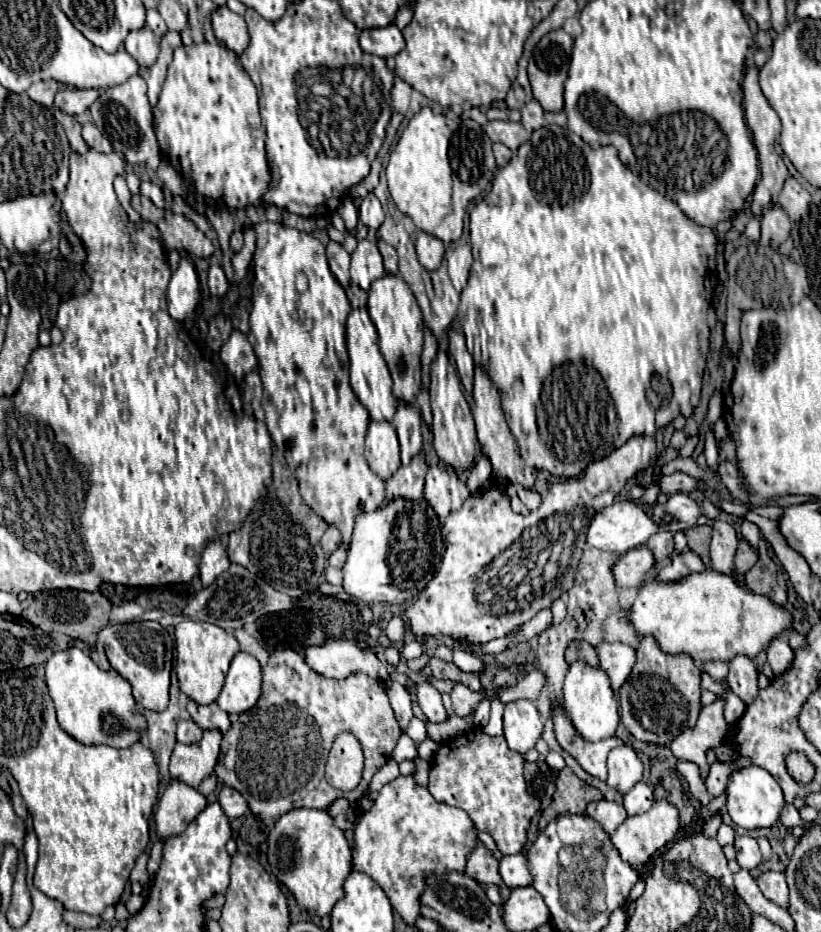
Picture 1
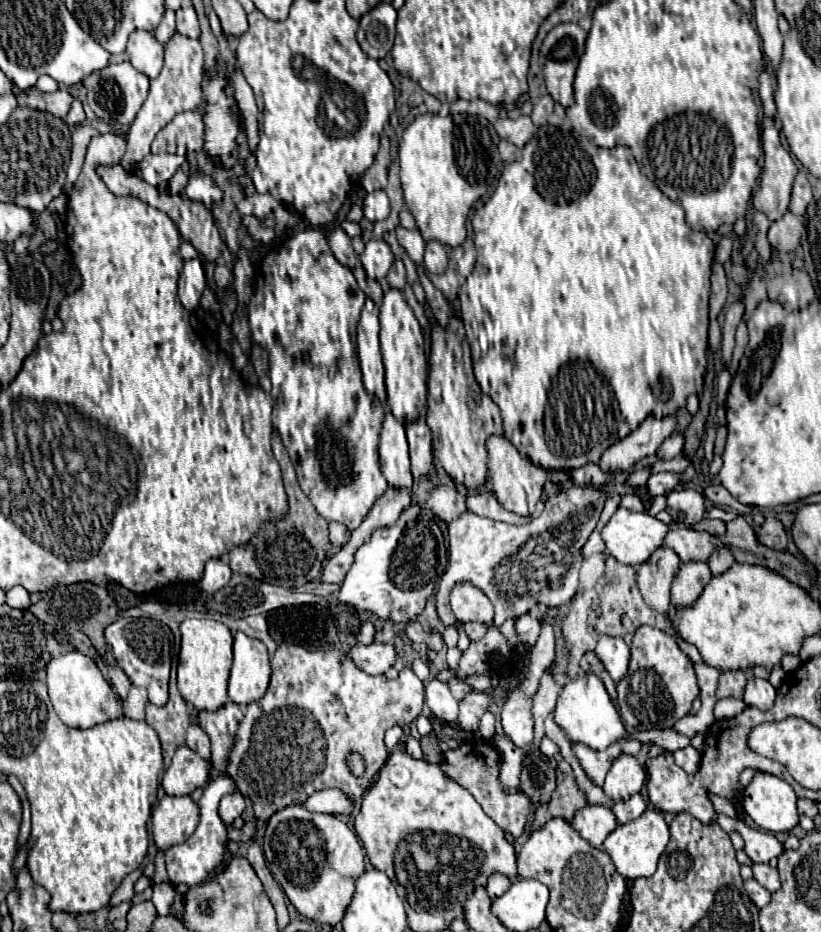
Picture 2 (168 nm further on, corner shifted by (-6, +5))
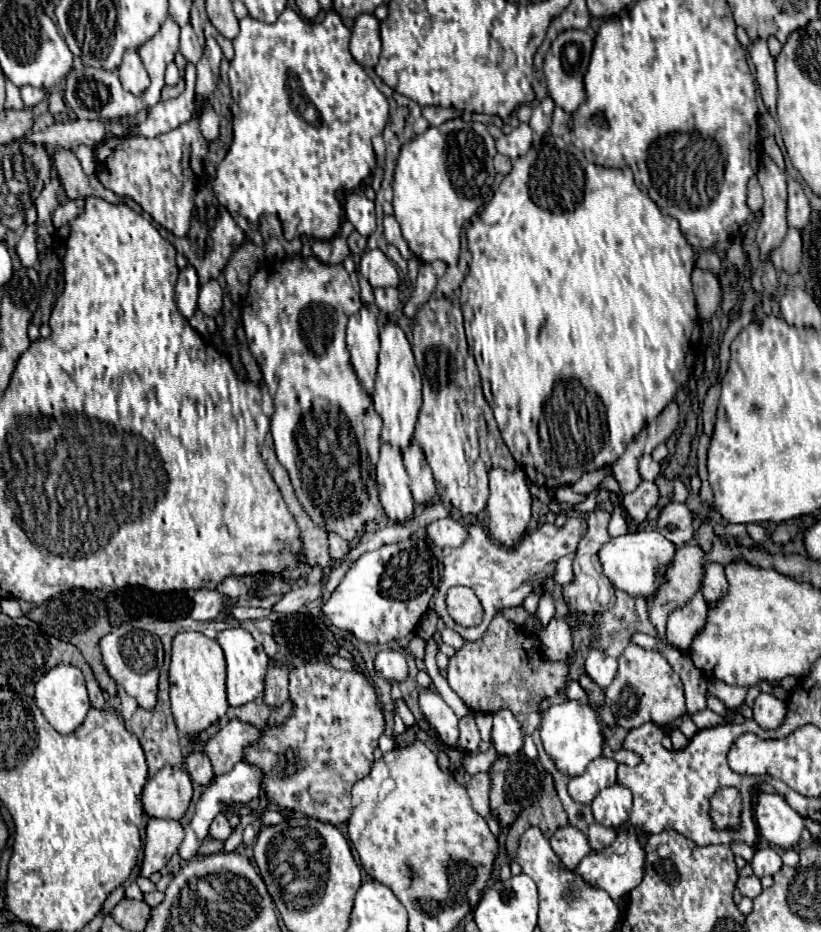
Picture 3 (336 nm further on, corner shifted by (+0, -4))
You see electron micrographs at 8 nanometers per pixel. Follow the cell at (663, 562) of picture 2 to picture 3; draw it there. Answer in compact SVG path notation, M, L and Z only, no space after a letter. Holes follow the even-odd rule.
M686 544L686 546L678 548L676 556L674 556L674 562L666 570L664 586L660 586L660 590L648 600L650 622L656 626L658 636L662 640L664 640L664 632L666 632L668 614L674 612L676 608L682 608L684 604L688 604L688 600L692 600L692 596L702 588L702 576L704 576L704 550L696 544Z

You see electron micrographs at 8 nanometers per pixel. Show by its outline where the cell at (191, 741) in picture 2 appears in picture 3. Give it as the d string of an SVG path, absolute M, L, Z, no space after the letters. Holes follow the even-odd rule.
M192 752L186 758L186 770L190 774L190 778L202 786L208 786L210 780L214 780L214 772L212 772L212 764L208 760L208 756L204 752Z

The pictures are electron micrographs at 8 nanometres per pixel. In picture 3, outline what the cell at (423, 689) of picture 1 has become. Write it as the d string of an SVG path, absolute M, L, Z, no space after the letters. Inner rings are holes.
M428 688L420 692L420 710L440 740L450 748L458 748L458 716L436 690Z

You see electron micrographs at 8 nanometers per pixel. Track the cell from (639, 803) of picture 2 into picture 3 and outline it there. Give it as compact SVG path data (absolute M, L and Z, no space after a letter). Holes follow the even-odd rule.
M592 824L592 828L588 828L586 836L588 836L590 850L600 852L600 848L606 848L608 844L612 844L616 840L616 830L600 826L600 824Z

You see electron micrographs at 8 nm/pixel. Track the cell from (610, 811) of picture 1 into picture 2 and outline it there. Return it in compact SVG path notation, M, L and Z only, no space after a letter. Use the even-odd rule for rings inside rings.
M586 805L576 813L572 819L572 825L578 829L578 833L590 841L590 845L598 847L604 843L606 835L618 827L618 819L614 819L614 813L610 807L594 807Z

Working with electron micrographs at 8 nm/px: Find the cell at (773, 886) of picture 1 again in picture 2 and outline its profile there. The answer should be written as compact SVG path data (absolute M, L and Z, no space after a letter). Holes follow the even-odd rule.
M768 863L766 865L752 865L752 871L754 871L754 879L764 885L770 893L778 891L778 887L782 885L780 881L780 875L778 875L778 869L770 867Z

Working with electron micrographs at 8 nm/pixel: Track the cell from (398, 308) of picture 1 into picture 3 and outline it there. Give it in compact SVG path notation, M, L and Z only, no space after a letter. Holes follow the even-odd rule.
M386 324L380 332L380 354L378 354L378 376L372 392L372 404L376 414L382 418L382 434L380 440L392 444L394 448L408 448L410 438L414 434L416 418L422 408L422 382L420 370L414 364L414 354L410 342L404 332L396 324Z

